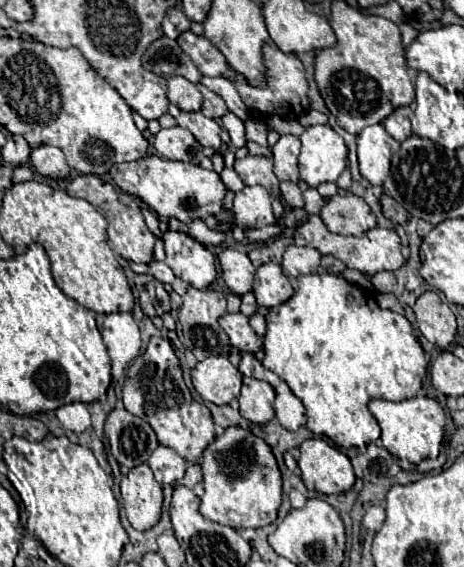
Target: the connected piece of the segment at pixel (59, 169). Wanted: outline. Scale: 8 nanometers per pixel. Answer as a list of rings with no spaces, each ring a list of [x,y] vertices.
[[[39,145],[31,151],[31,165],[35,171],[39,171],[45,177],[53,179],[65,179],[69,177],[69,165],[65,161],[65,155],[59,147],[53,145]]]

